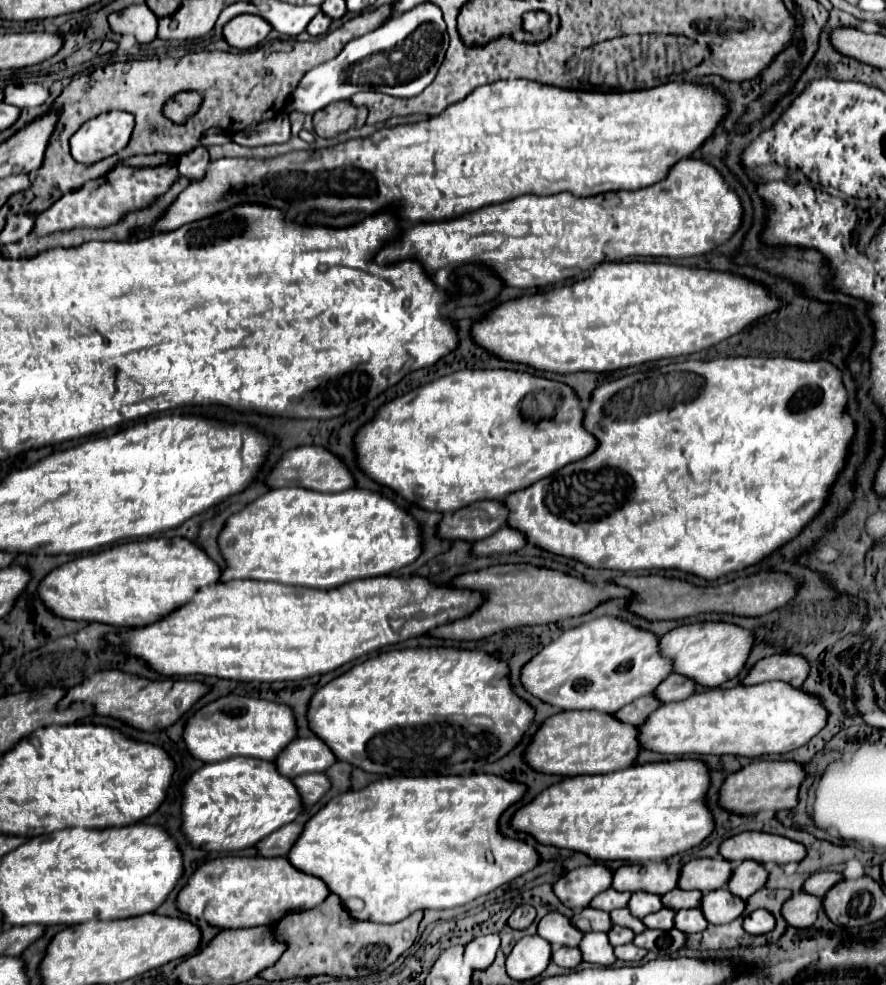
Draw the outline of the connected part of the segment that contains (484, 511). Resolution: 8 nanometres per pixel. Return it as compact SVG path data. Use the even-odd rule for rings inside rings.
M478 501L444 515L438 531L444 539L480 541L502 529L508 521L508 505L504 501Z

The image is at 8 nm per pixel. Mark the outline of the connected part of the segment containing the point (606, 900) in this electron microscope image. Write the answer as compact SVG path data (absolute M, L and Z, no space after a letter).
M606 889L602 891L598 897L592 899L592 907L596 909L604 909L604 911L612 911L612 909L620 909L620 907L626 907L630 901L630 893L620 893L616 889Z

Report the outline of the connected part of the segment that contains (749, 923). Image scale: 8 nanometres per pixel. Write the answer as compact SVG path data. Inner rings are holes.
M758 909L754 911L752 915L748 915L744 919L744 929L752 935L764 935L764 933L770 933L772 929L776 927L776 919L770 911L766 909Z

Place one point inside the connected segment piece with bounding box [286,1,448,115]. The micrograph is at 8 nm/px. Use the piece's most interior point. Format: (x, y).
(401, 58)

